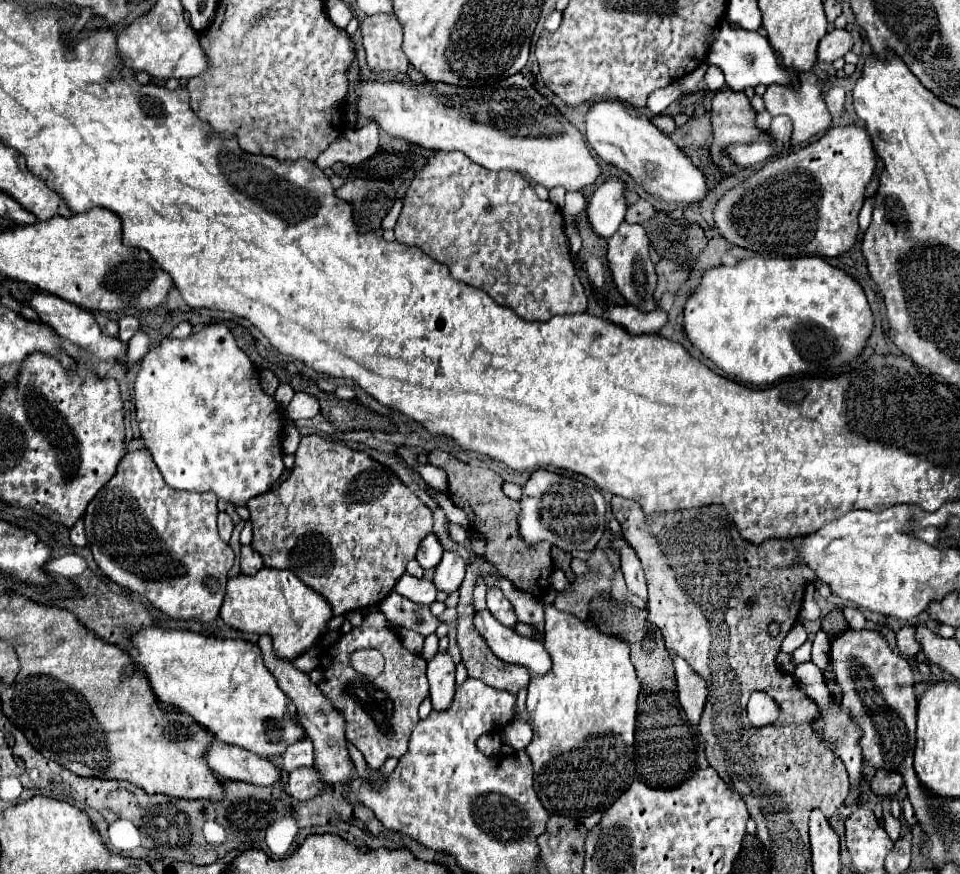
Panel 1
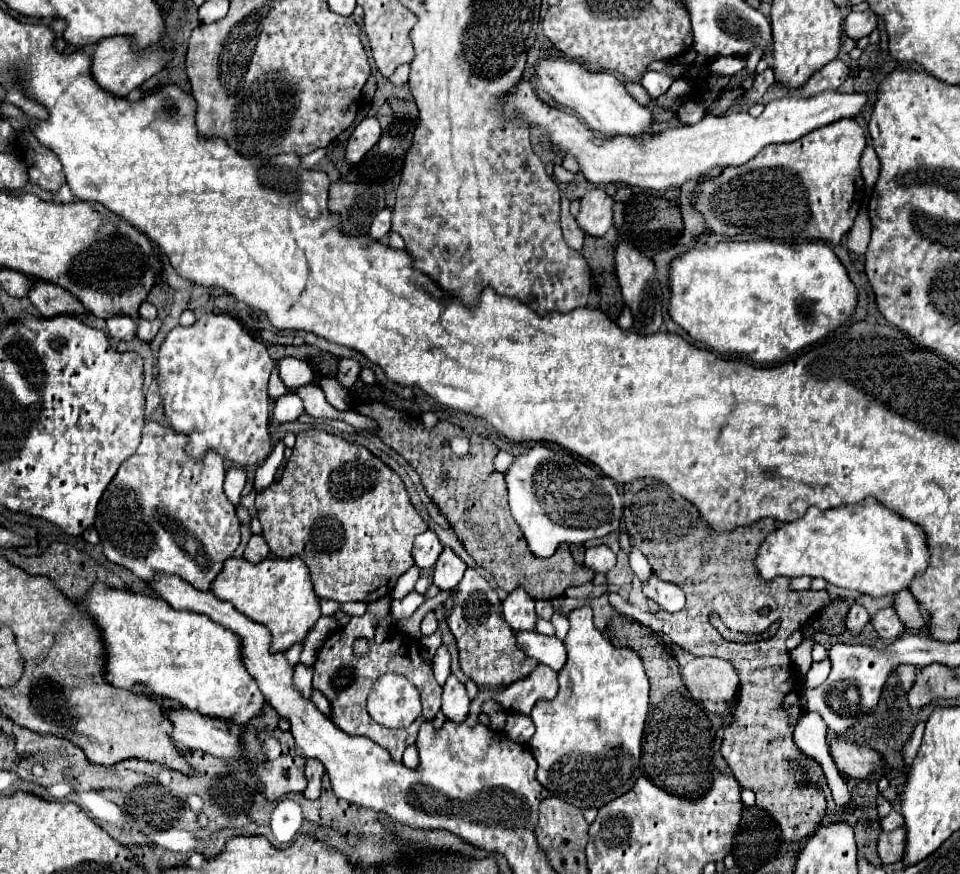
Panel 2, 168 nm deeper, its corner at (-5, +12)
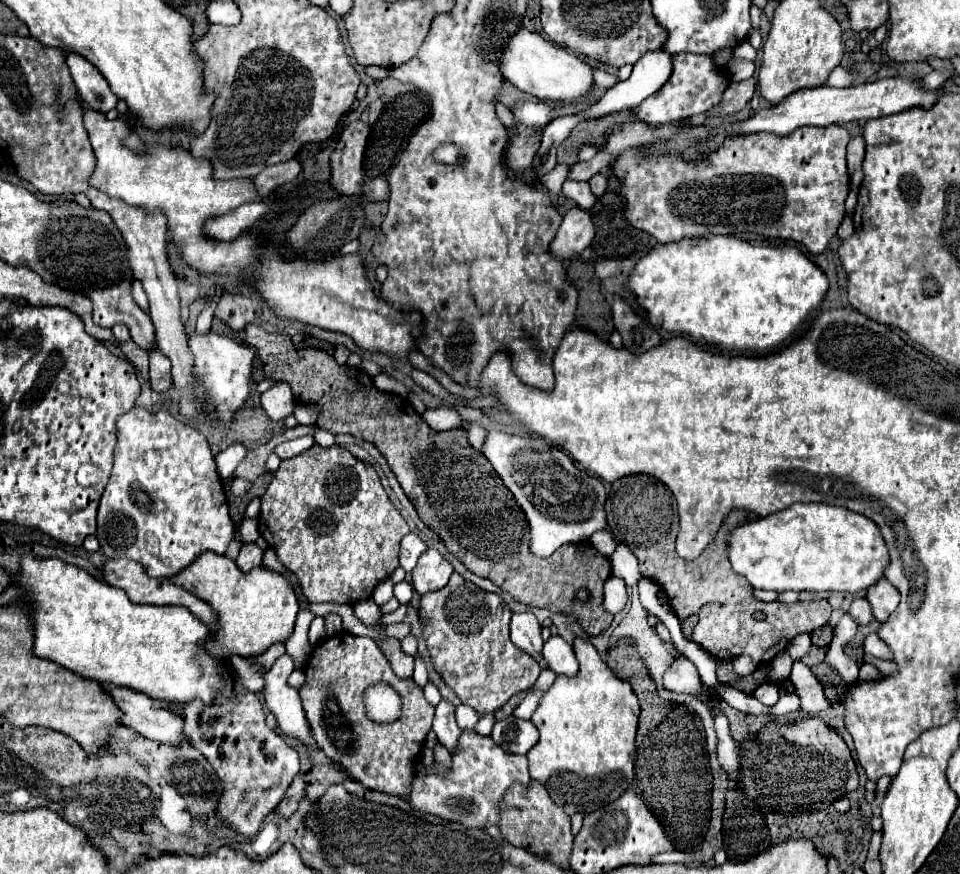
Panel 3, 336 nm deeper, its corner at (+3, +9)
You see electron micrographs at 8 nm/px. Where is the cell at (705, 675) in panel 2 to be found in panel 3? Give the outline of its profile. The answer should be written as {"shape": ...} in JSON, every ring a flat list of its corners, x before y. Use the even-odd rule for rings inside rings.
{"shape":[[740,656,738,660,734,660,734,670,736,670,736,674,740,674,740,676,748,676,748,674,756,672,758,666,760,666,760,664,756,664,750,656]]}

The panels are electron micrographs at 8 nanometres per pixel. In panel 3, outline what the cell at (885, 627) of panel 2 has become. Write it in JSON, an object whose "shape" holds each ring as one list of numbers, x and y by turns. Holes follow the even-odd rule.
{"shape":[[854,598,854,602,850,604,848,614,850,614,850,616,856,620,856,624,860,624,860,626,868,624,868,622,874,618,874,616,872,616,872,610,870,610,870,604,868,604,866,598]]}

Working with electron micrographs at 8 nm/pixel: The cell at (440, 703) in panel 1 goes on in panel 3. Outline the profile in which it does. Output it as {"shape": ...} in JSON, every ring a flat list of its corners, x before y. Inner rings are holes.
{"shape":[[442,700,438,706,436,706,436,716,434,716,434,724,432,724,432,730,436,732,438,736,438,742,448,748,448,752,456,752,456,744,458,744,458,738,460,738,460,728,456,724,456,718,454,718,454,704,448,704,446,700]]}

